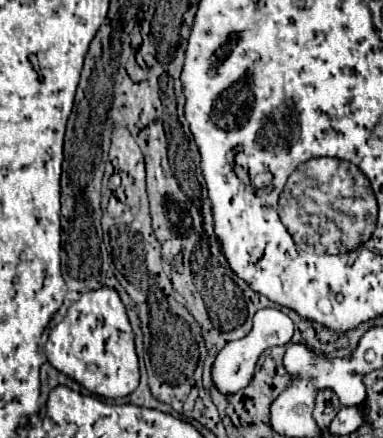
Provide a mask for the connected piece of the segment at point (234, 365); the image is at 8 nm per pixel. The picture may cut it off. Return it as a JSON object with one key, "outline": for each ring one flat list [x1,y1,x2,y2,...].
{"outline":[[260,309,254,315,254,327,252,327,250,335,246,335,244,339,228,343,216,355,216,361,212,365,212,381,214,381,216,389,224,395,234,395,240,389,248,387,252,377,254,377,254,367,256,367,258,357,262,355,262,351,268,349,268,347,280,345,280,343,290,343,292,333,294,333,294,325,292,325,292,321,286,313,282,313,280,309]]}

